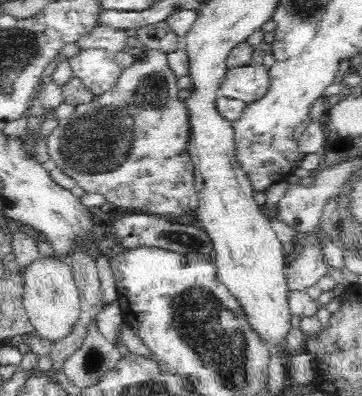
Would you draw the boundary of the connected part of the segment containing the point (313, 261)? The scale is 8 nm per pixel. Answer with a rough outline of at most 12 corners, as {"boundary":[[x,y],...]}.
{"boundary":[[307,233],[286,267],[291,292],[307,294],[325,273],[321,236]]}

